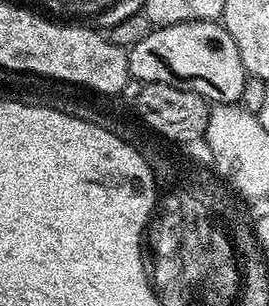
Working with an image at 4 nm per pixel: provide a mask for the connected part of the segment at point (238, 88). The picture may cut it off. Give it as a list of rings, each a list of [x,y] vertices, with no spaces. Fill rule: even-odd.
[[[188,21],[153,27],[147,39],[140,40],[128,50],[129,75],[132,80],[144,84],[163,83],[175,88],[193,89],[210,103],[231,105],[240,102],[243,95],[243,83],[246,79],[243,59],[239,59],[239,47],[235,47],[235,39],[227,35],[224,24],[217,21]]]

